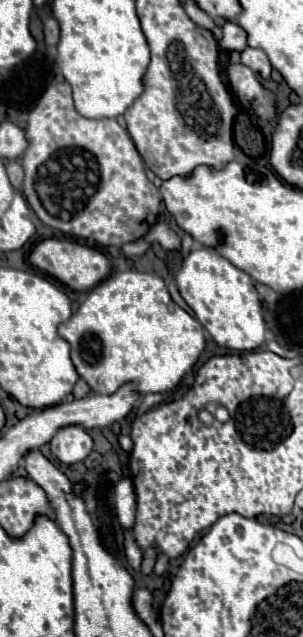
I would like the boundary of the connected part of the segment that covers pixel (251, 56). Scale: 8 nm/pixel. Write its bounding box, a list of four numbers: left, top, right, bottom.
[242,46,272,80]

